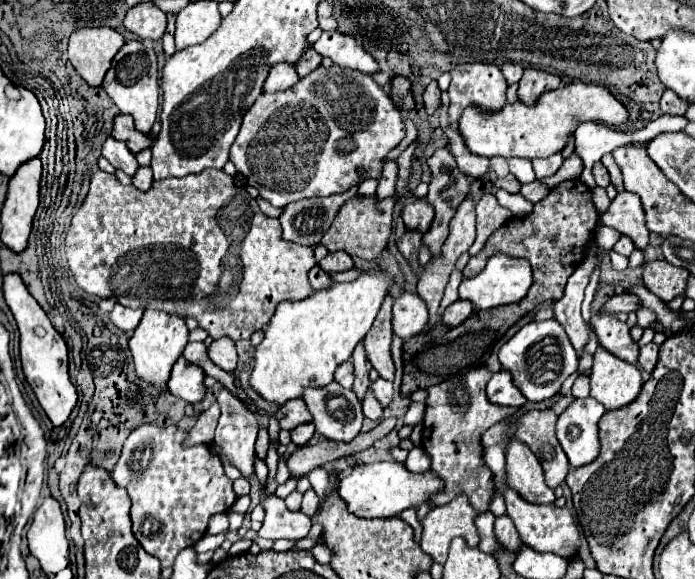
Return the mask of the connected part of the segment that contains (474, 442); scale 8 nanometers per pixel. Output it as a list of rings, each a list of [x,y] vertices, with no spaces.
[[[486,367],[472,369],[468,373],[456,375],[452,379],[446,379],[434,387],[428,387],[426,397],[426,413],[424,413],[424,439],[422,449],[428,453],[432,465],[430,469],[444,481],[444,487],[434,493],[428,503],[430,507],[446,505],[456,495],[468,495],[472,501],[472,507],[478,513],[488,511],[488,505],[494,495],[494,479],[492,471],[484,463],[484,447],[482,447],[482,435],[486,429],[490,429],[494,423],[512,417],[518,409],[516,407],[500,407],[492,405],[486,397],[486,383],[492,377],[492,373]]]

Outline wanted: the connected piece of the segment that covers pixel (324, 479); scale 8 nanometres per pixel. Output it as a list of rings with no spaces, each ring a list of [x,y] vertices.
[[[318,467],[318,469],[314,469],[314,471],[308,473],[308,479],[310,479],[310,483],[312,483],[312,489],[314,489],[316,495],[320,497],[320,501],[324,501],[324,499],[326,499],[326,491],[328,491],[328,487],[330,487],[328,473],[326,473],[322,467]]]

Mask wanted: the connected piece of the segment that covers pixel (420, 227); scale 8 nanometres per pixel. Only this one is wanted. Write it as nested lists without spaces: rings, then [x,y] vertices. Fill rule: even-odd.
[[[416,199],[412,203],[408,203],[402,211],[402,219],[406,229],[414,229],[420,233],[426,233],[428,227],[432,225],[434,219],[434,209],[428,207],[428,203],[424,203],[426,199]]]

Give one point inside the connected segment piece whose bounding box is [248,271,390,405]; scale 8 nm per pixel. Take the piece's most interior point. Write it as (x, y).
(306, 340)

